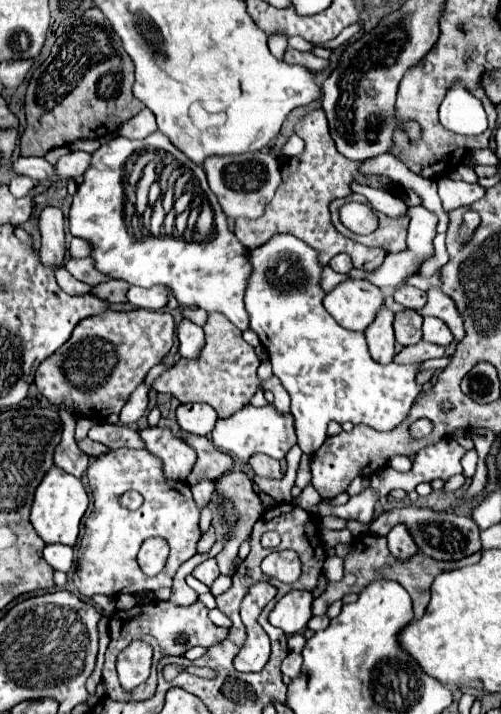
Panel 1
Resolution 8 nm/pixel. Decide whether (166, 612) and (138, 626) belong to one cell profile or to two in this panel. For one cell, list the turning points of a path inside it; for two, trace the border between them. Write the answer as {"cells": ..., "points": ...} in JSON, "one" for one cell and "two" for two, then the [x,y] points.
{"cells":"one","points":[[148,618]]}

